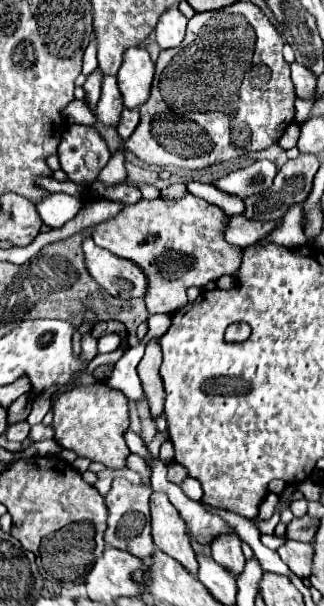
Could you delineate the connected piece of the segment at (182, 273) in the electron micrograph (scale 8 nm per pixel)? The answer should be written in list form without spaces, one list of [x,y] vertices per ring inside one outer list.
[[[188,193],[184,199],[174,203],[162,199],[140,199],[134,205],[126,205],[120,215],[96,225],[92,239],[98,247],[134,261],[148,273],[148,297],[144,297],[144,301],[150,315],[174,313],[186,305],[188,287],[204,291],[206,283],[238,271],[242,251],[224,243],[224,225],[226,215],[220,207]]]

